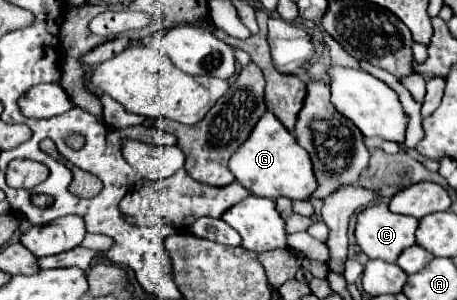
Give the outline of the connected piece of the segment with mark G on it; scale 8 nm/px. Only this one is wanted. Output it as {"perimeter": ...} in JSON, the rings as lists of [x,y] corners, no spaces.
{"perimeter":[[[269,111],[259,119],[247,143],[243,143],[239,151],[231,157],[229,169],[235,175],[235,181],[239,181],[245,189],[249,189],[249,193],[255,197],[267,197],[267,199],[287,197],[287,199],[309,201],[311,193],[317,187],[307,151]]]}

